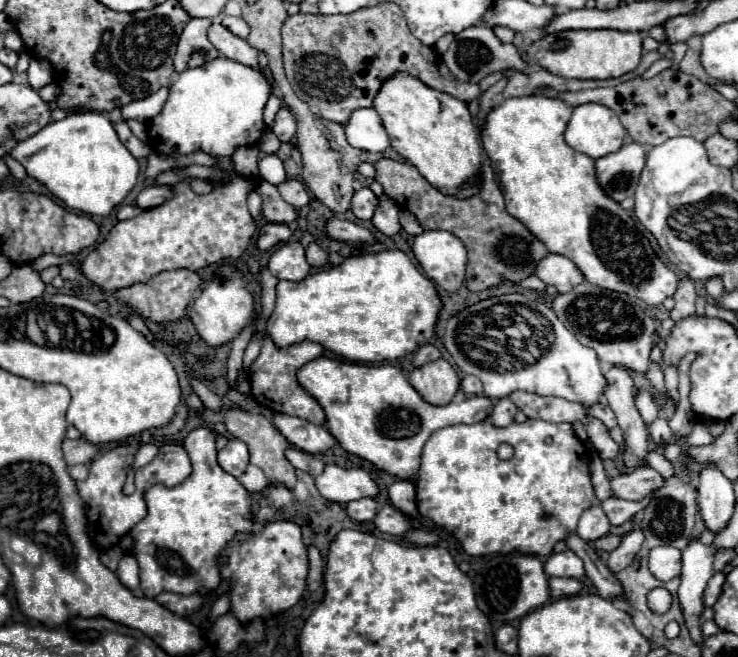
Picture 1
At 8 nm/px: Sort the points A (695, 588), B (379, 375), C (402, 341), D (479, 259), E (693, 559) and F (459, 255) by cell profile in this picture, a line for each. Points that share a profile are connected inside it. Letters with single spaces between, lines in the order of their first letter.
A E
B
C
D
F

